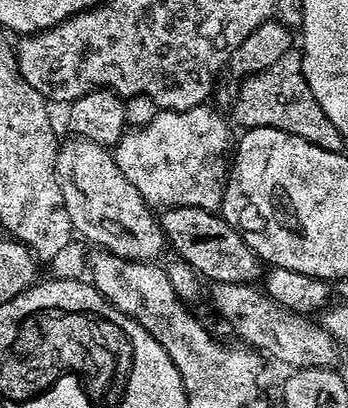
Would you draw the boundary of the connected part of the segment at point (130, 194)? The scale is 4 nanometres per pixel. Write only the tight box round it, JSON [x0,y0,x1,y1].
[56,139,166,261]

